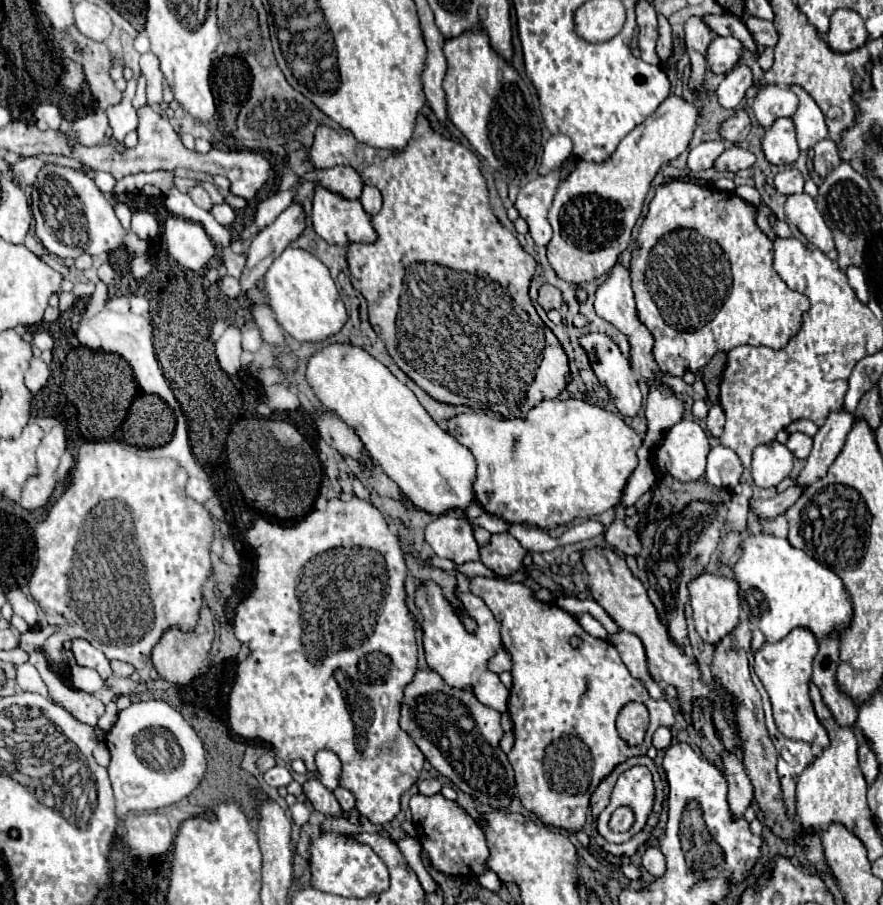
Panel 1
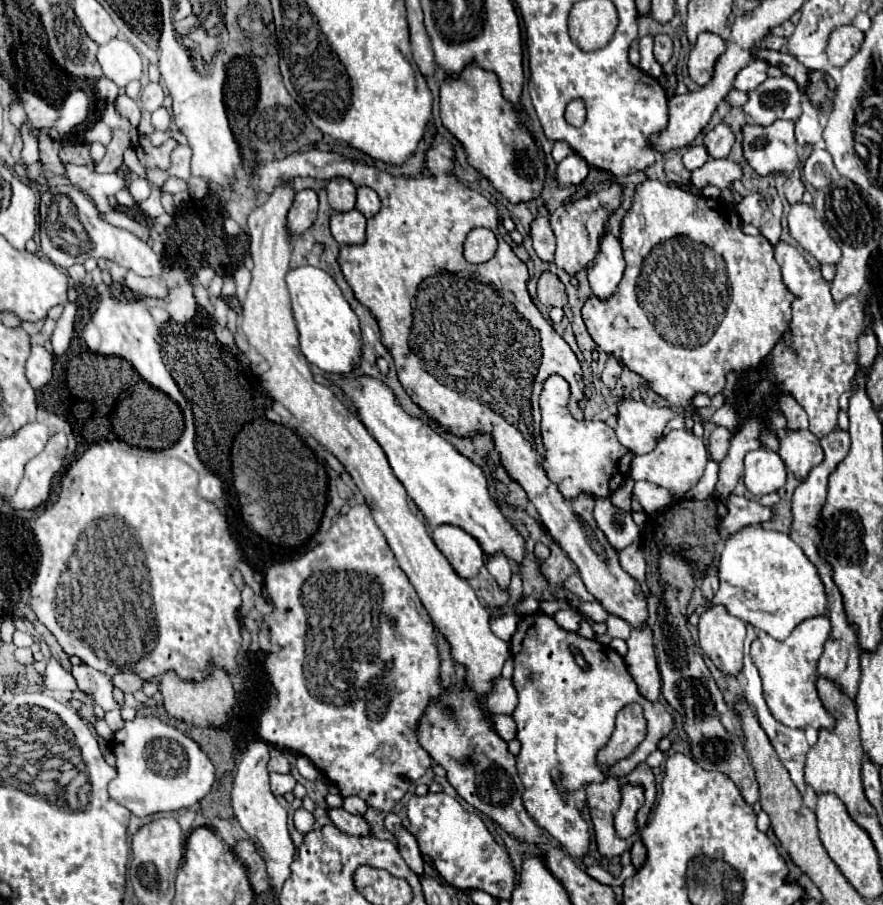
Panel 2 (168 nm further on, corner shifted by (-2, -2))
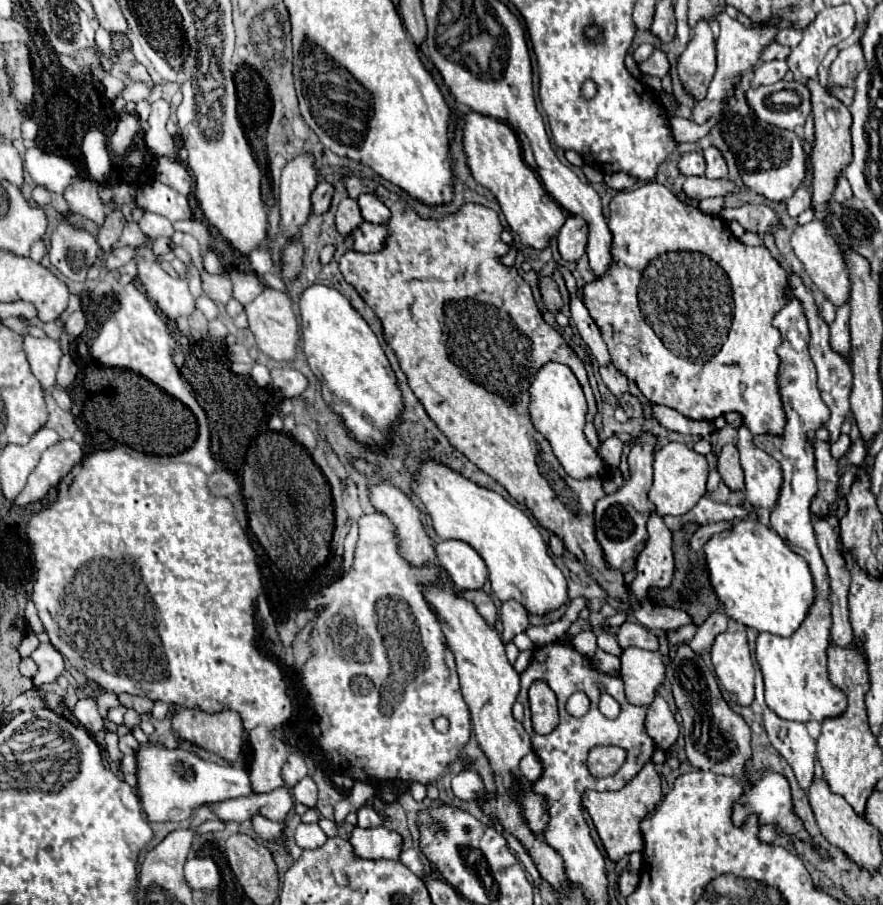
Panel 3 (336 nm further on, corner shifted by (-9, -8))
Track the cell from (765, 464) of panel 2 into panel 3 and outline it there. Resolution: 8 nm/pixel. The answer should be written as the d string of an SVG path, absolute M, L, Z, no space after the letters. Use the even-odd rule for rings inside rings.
M741 425L741 429L739 429L739 453L741 453L741 465L743 465L745 481L747 481L745 499L757 509L773 507L775 495L779 495L779 463L775 463L775 459L771 459L771 455L767 455L763 449L759 449L753 443L753 433L745 425Z

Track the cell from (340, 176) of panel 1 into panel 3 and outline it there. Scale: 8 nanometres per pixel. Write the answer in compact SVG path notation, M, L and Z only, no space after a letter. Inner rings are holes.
M343 199L339 203L337 217L335 217L335 225L337 225L337 231L341 233L341 237L349 237L355 229L359 229L361 223L363 223L363 217L361 217L357 201L355 199Z

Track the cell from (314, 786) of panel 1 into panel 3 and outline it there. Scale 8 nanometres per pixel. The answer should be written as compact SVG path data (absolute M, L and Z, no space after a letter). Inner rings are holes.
M355 827L351 833L351 845L355 849L355 855L363 859L399 859L403 839L399 833L387 829L387 827L375 827L375 829L361 829Z

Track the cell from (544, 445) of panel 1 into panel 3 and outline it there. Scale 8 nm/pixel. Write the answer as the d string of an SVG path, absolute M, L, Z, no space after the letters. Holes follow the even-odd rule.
M549 361L535 373L527 391L529 391L529 415L537 417L537 431L549 441L553 455L563 465L565 473L571 475L573 479L585 479L587 475L603 477L605 463L583 435L587 403L573 371L563 363Z

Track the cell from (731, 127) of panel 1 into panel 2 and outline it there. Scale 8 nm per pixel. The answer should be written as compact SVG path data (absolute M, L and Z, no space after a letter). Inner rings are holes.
M718 123L712 131L706 133L704 137L704 145L710 153L710 157L714 159L722 159L722 157L728 157L732 145L734 145L734 133L732 129L726 125L726 123Z

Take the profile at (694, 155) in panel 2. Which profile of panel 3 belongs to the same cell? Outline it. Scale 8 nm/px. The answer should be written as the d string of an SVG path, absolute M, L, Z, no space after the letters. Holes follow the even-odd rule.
M685 151L685 153L681 153L677 167L679 167L679 171L685 177L689 177L689 175L705 175L703 153L699 153L699 151Z

